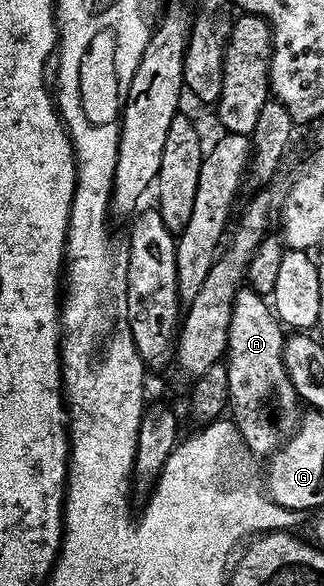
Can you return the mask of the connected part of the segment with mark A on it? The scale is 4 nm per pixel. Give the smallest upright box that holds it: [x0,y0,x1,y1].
[225,289,301,457]

